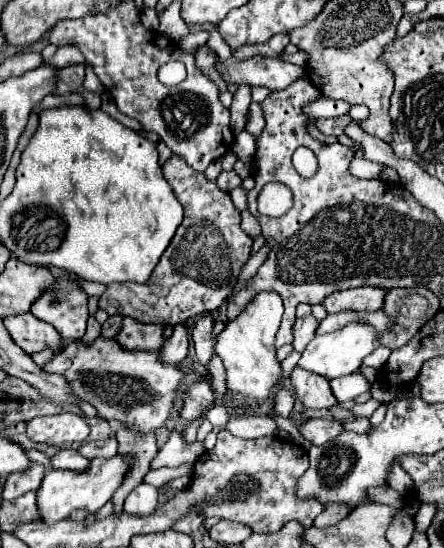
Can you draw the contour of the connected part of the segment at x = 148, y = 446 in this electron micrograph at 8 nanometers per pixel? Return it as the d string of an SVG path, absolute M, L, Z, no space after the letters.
M125 428L123 432L117 432L117 442L119 442L119 452L123 456L133 456L135 458L135 466L131 468L131 472L125 476L121 488L113 494L113 502L115 502L115 510L123 510L123 500L125 496L137 486L141 484L143 476L149 472L149 464L157 454L157 446L155 446L155 434L135 434L129 428Z

